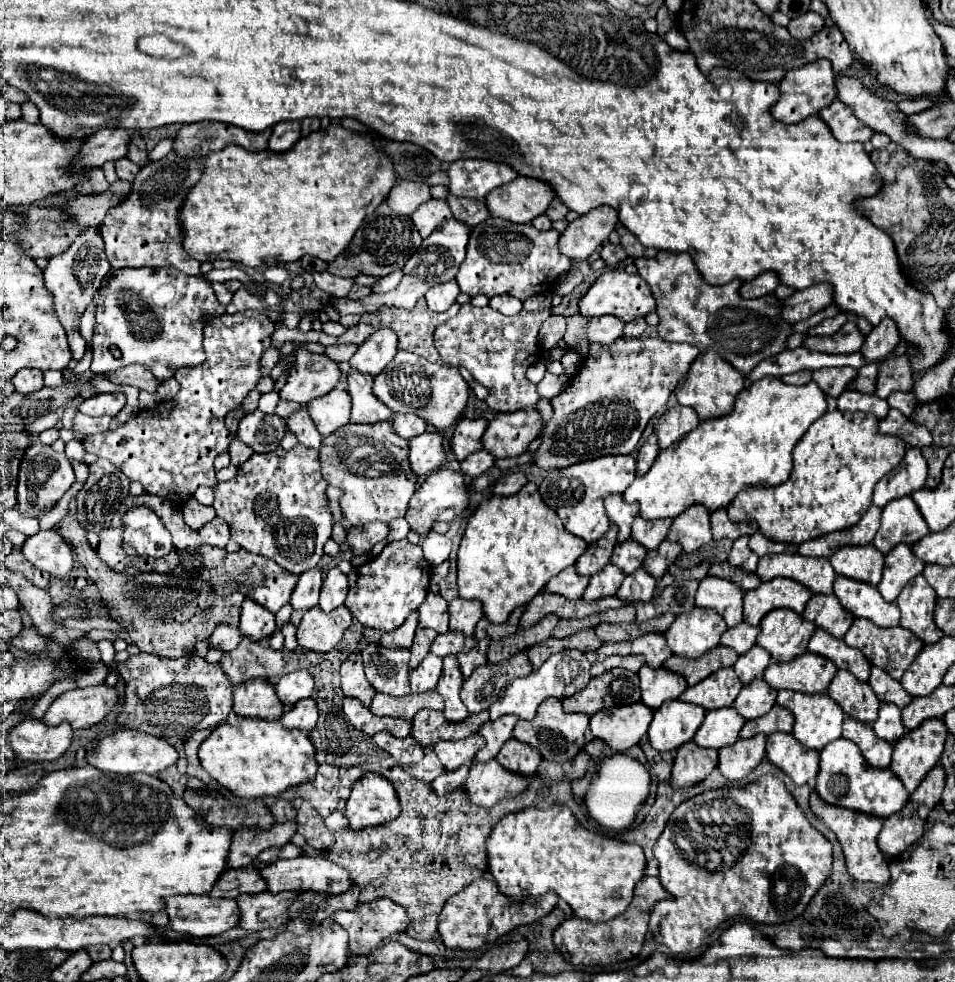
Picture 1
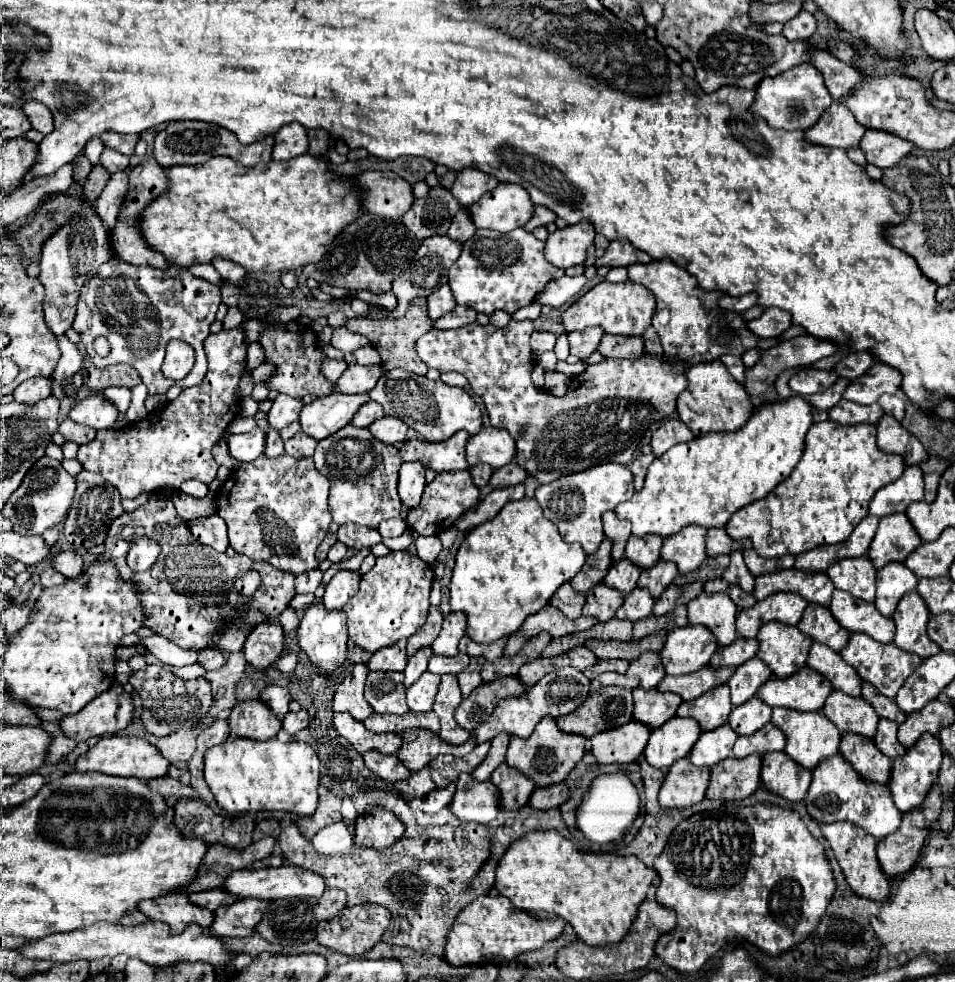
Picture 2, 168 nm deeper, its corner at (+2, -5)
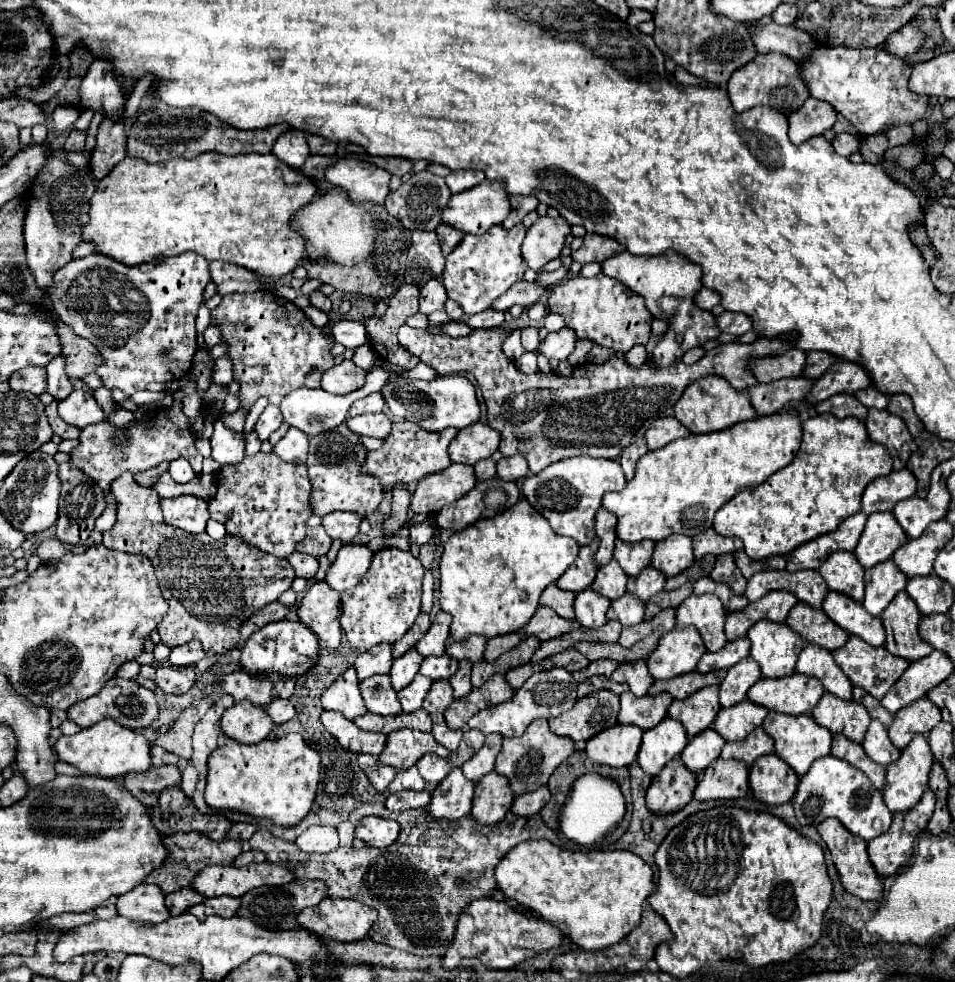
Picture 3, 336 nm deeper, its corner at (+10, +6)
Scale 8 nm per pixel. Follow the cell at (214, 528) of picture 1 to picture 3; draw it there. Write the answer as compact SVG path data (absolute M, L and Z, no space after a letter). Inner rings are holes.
M181 495L173 499L161 499L159 505L163 509L163 517L167 525L179 527L187 533L205 531L205 525L209 521L207 501L193 495Z

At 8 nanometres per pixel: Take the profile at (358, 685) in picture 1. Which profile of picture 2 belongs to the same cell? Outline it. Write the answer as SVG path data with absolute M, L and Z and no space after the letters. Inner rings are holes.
M355 664L353 670L343 678L339 684L335 698L333 698L333 710L335 712L349 712L355 720L363 722L367 716L371 716L371 706L367 704L363 696L363 684L367 676L365 664Z

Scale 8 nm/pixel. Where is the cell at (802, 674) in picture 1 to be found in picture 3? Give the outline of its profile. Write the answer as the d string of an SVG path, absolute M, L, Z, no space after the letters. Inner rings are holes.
M793 673L791 677L781 677L779 681L759 679L747 693L747 699L777 713L785 715L809 715L819 703L823 687L815 677L803 677Z

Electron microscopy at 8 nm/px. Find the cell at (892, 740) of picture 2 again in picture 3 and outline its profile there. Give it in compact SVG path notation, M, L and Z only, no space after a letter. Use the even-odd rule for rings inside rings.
M871 721L865 741L861 745L863 745L863 751L867 753L867 757L883 767L897 761L901 755L901 751L895 749L895 745L891 743L887 729L883 725L879 725L879 721Z

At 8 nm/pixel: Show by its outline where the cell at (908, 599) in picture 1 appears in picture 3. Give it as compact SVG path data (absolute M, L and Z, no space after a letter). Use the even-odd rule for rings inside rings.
M899 593L895 601L881 613L883 627L887 631L887 643L885 649L891 655L903 657L907 661L917 661L927 657L933 649L927 645L919 635L917 635L917 625L919 625L919 609L915 609L915 603L907 593Z

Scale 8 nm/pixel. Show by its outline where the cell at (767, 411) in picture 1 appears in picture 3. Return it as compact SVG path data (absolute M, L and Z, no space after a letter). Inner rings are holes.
M795 413L785 415L767 415L755 421L745 421L733 425L731 429L707 433L707 435L689 435L685 439L673 441L663 449L649 451L635 469L635 477L625 485L623 491L603 495L603 507L617 517L615 535L625 543L637 543L643 539L663 541L669 535L687 535L695 537L697 533L707 531L713 525L713 517L721 505L733 499L739 491L757 487L767 481L773 473L787 467L799 451L801 443L801 421Z

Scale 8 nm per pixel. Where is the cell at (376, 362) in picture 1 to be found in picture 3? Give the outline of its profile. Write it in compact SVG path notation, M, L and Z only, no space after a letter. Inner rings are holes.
M343 361L341 365L335 365L327 369L321 377L321 389L335 395L347 395L365 383L365 371L359 369L353 361Z

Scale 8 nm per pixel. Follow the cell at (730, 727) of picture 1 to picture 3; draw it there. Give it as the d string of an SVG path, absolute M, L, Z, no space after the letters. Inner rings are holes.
M709 729L707 733L701 733L699 737L691 737L687 747L681 753L681 763L691 773L703 773L719 755L725 741L719 739L719 733Z

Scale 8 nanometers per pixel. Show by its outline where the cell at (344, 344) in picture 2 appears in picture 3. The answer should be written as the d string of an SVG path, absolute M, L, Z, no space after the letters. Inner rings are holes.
M341 319L333 325L333 337L337 343L341 343L347 349L357 349L369 341L365 325L347 319Z

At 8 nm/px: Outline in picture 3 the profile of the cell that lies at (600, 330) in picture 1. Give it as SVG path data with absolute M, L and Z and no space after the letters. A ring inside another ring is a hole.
M563 327L557 333L549 333L547 339L539 345L537 353L545 355L547 359L567 359L569 353L575 349L575 333L571 333L571 329Z

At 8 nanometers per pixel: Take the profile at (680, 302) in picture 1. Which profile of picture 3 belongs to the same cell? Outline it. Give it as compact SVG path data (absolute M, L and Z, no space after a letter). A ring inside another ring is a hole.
M623 251L623 253L603 261L601 273L621 281L633 293L643 295L651 315L655 319L663 319L669 323L667 333L663 335L663 339L659 341L659 345L653 351L653 363L657 367L667 367L667 365L679 361L685 351L689 351L697 345L703 345L705 341L711 341L719 335L715 317L709 311L703 311L693 305L693 295L697 289L701 289L701 269L699 269L699 265L687 261L685 257L681 257L677 253L645 257L645 255L633 255L633 253Z

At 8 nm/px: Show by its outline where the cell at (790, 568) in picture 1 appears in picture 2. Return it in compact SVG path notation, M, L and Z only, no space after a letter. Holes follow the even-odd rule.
M791 568L757 576L753 596L757 600L763 600L773 592L793 592L809 602L829 606L833 590L835 586L831 584L831 578L825 572L805 572Z

